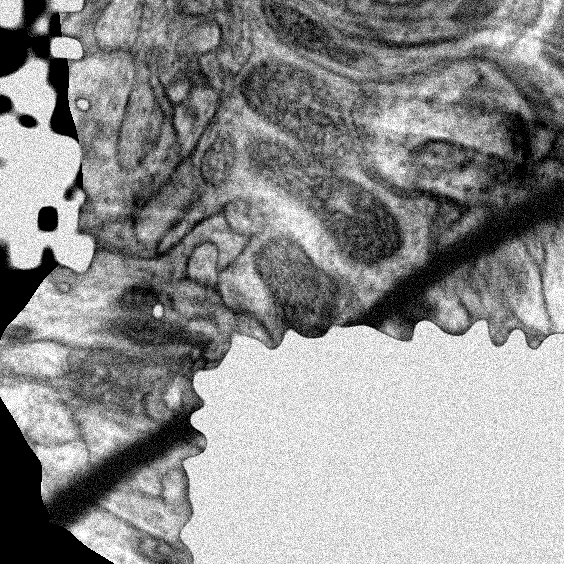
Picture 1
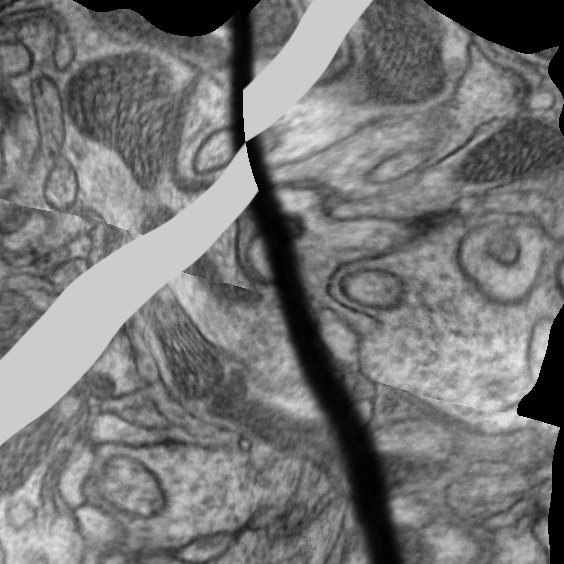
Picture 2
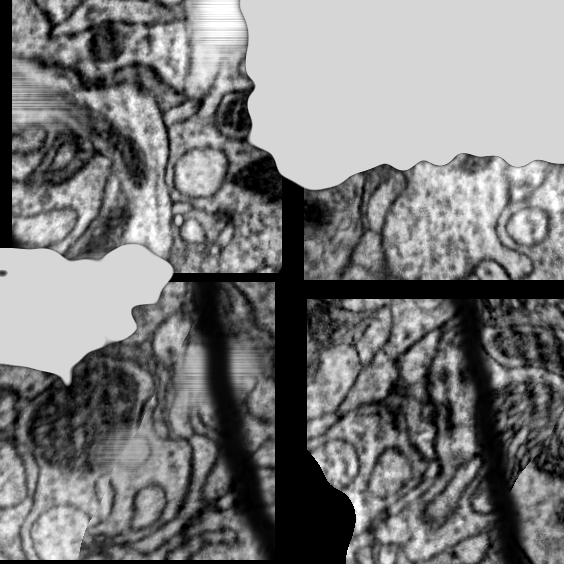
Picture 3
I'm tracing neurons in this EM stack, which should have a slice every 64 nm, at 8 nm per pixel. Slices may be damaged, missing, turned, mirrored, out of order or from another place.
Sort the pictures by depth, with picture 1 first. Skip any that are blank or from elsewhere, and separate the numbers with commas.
1, 2, 3

